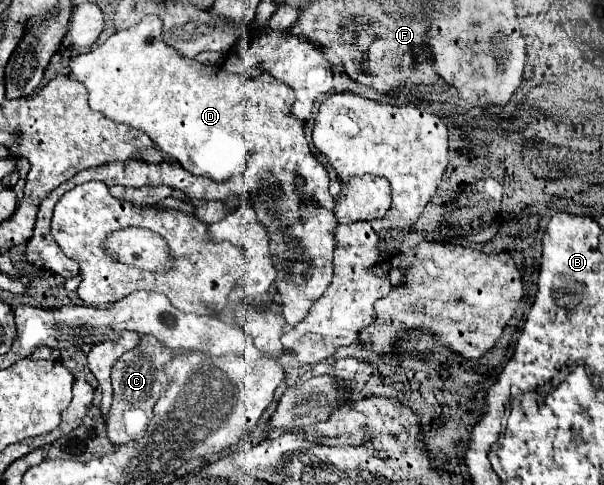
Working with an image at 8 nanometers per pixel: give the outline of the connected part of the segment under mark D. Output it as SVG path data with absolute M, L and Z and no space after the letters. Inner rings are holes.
M146 16L132 28L112 34L98 48L72 58L70 76L86 86L92 110L148 134L162 152L188 172L216 182L226 182L248 172L250 178L258 180L260 190L252 190L250 200L258 214L258 222L270 232L270 260L274 260L278 272L274 284L282 298L286 328L293 328L296 322L306 317L314 300L322 296L332 280L332 230L338 220L334 216L334 198L328 192L328 172L310 152L304 138L304 126L290 118L292 88L270 74L246 80L238 74L226 72L222 66L208 66L182 58L162 40L160 32L162 20L158 16ZM302 196L314 196L314 200L318 200L318 212L306 212L306 216L302 216Z

